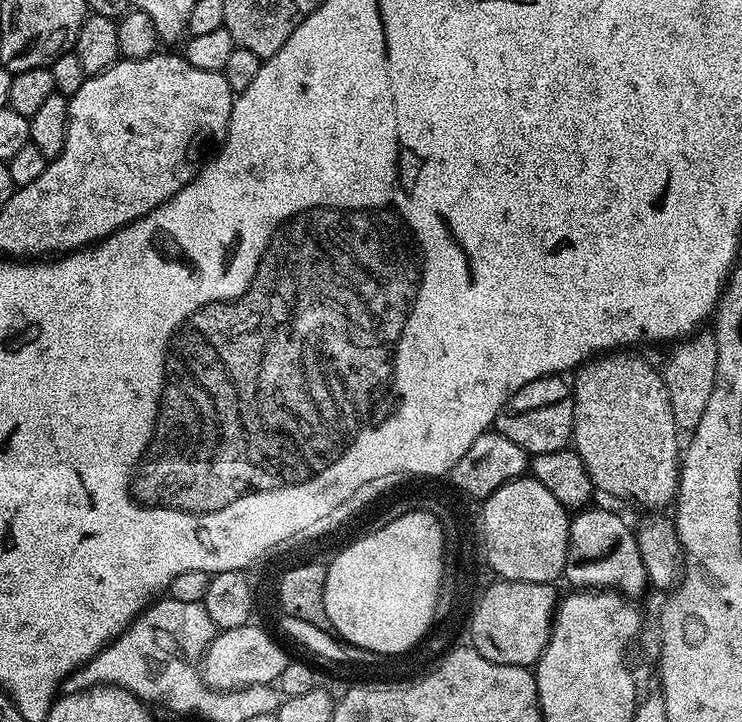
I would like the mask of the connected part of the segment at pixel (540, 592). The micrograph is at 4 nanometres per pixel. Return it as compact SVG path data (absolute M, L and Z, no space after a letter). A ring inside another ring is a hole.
M542 582L499 583L482 595L476 621L470 627L471 647L477 648L490 662L506 666L535 665L552 633L552 617L556 614L558 595L552 584Z

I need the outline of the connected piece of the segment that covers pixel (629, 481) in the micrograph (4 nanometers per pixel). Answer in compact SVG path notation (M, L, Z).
M613 350L580 365L572 384L574 426L571 443L576 455L582 458L593 489L600 491L601 488L612 496L633 500L641 504L644 510L664 510L668 503L669 507L675 501L680 486L681 433L676 426L663 375L657 369L655 372L642 357L632 355L636 354L628 350Z

